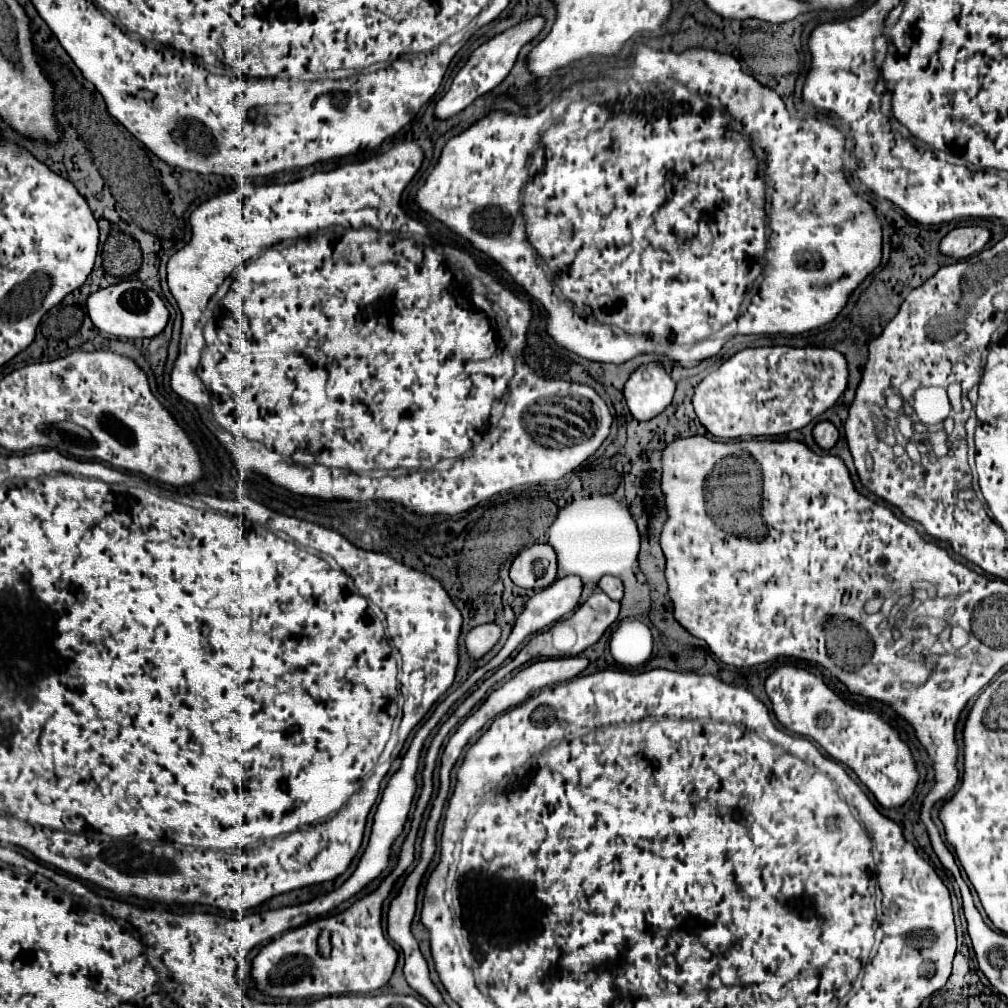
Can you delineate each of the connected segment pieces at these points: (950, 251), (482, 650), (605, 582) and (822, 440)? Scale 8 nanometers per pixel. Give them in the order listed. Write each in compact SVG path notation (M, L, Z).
M979 225L959 227L943 237L939 249L949 257L963 259L981 251L989 239L991 239L991 231L987 227L979 227Z
M485 623L485 625L473 627L467 633L467 637L465 637L467 655L471 659L479 661L481 657L485 657L495 647L495 643L499 641L499 637L501 637L501 629L495 623Z
M605 575L601 581L599 581L599 585L597 585L605 595L609 595L613 601L621 601L621 597L623 597L623 583L621 583L621 579L617 579L617 577L613 577L613 575Z
M819 421L813 429L813 437L823 449L831 449L837 443L839 433L837 433L837 427L831 421Z

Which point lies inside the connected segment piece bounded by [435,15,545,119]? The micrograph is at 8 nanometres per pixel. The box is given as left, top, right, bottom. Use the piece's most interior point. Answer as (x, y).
(488, 65)

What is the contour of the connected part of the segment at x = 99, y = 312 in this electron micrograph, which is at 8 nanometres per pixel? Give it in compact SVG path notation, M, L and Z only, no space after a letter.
M125 279L89 295L87 313L99 331L123 339L155 337L165 329L169 321L169 311L163 299L139 279Z

